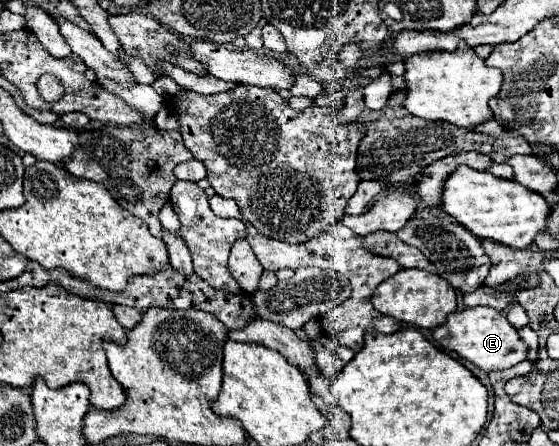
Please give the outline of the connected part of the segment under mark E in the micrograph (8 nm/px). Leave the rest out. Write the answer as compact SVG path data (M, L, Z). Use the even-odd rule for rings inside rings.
M467 307L447 317L447 323L433 329L433 339L447 351L457 353L461 359L471 361L483 371L509 369L527 359L529 345L519 337L517 329L507 321L503 313L491 307Z

